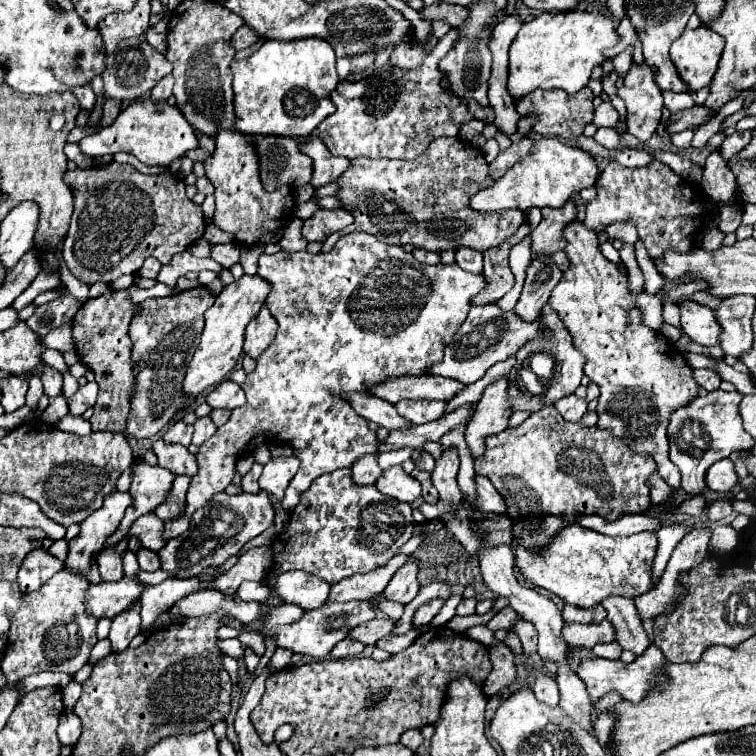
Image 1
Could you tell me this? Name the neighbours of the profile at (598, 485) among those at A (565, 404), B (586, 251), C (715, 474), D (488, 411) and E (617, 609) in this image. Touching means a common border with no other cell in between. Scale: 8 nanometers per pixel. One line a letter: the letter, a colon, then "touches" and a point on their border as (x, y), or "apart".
A: touches (563, 417)
B: touches (628, 445)
C: apart
D: touches (488, 436)
E: apart

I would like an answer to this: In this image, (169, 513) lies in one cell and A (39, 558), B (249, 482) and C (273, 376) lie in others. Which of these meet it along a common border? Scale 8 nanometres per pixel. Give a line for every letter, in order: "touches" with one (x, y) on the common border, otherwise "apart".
A: apart
B: apart
C: touches (184, 506)

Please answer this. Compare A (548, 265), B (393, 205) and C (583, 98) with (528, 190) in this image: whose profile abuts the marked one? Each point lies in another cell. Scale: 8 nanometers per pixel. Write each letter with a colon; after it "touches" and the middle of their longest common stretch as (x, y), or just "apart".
A: apart
B: touches (490, 212)
C: touches (556, 137)

